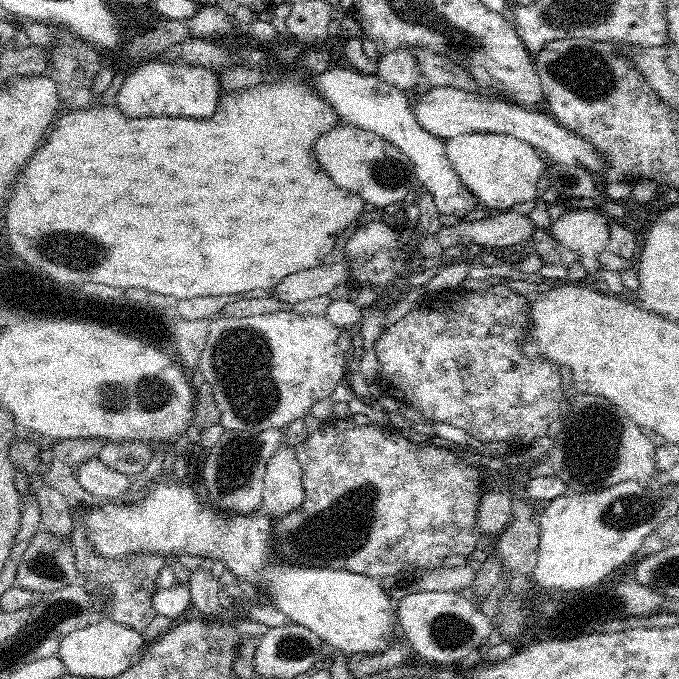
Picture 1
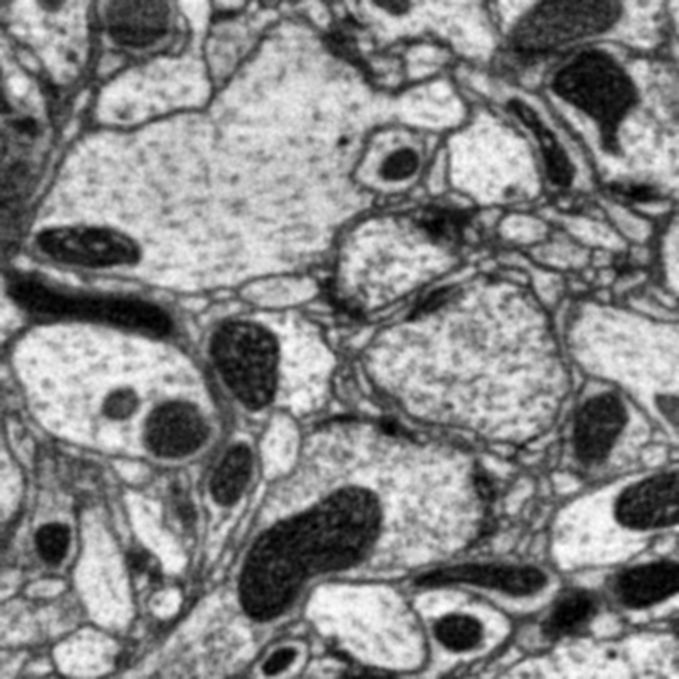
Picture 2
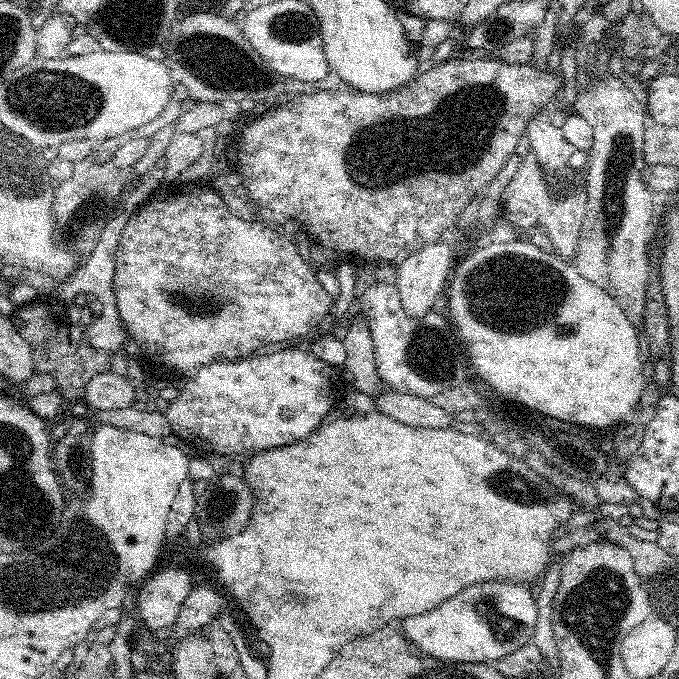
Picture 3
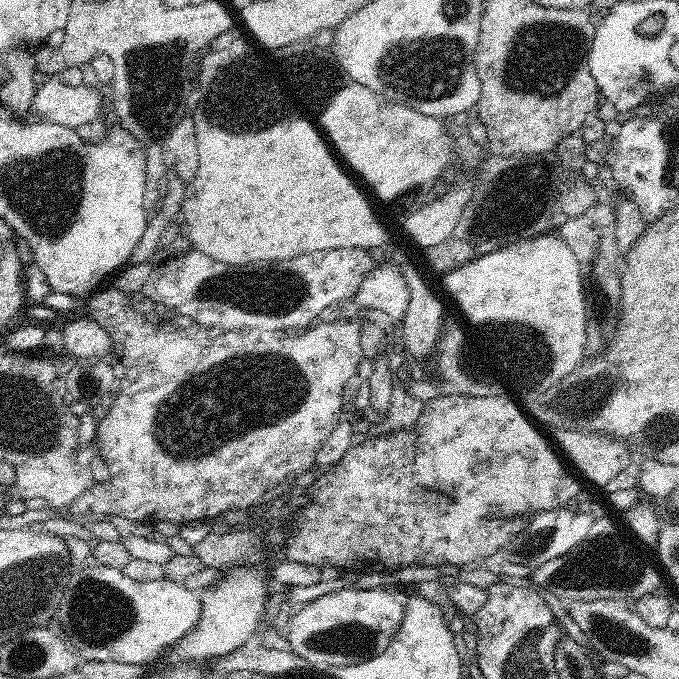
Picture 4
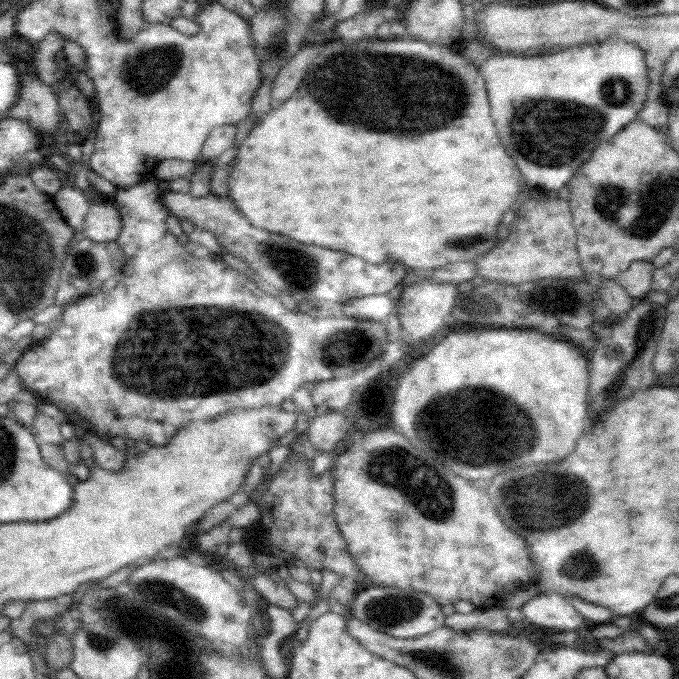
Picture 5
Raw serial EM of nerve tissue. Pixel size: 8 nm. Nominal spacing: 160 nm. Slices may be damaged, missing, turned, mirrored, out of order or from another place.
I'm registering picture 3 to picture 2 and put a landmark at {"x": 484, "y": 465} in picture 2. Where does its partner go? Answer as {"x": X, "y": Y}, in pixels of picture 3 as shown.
{"x": 231, "y": 180}

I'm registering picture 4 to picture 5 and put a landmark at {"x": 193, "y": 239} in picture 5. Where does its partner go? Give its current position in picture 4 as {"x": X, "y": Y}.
{"x": 169, "y": 313}

